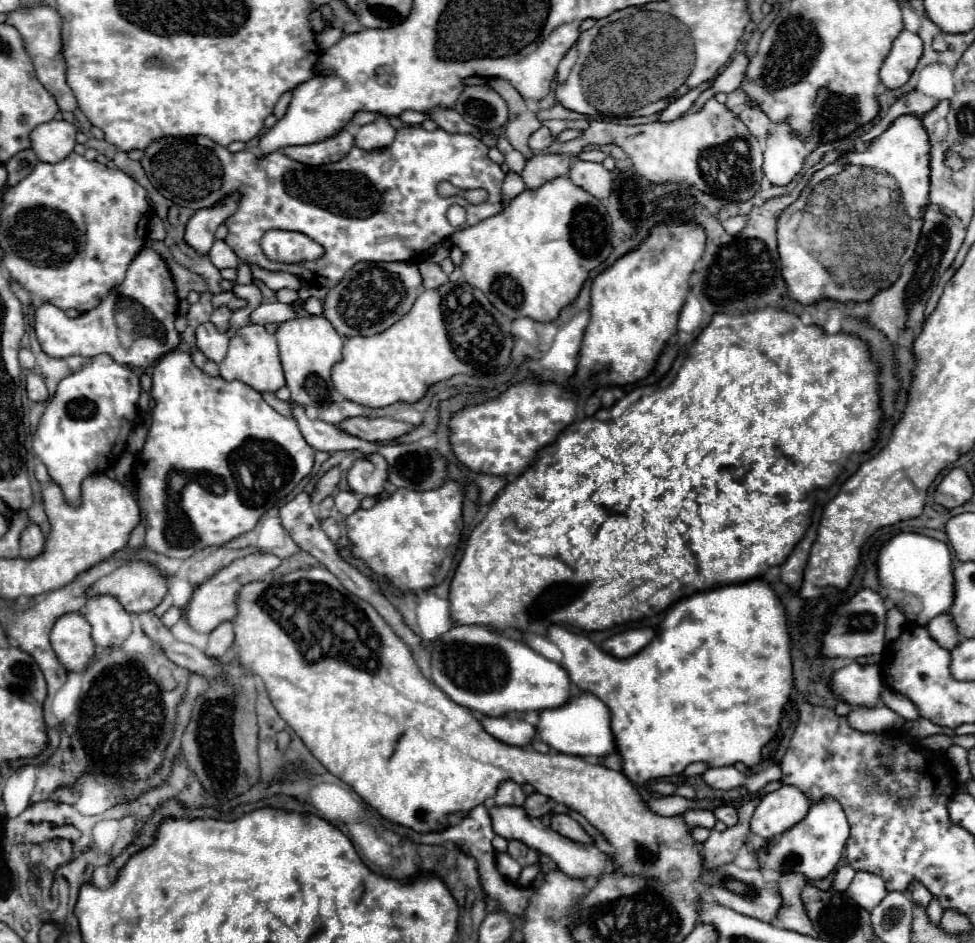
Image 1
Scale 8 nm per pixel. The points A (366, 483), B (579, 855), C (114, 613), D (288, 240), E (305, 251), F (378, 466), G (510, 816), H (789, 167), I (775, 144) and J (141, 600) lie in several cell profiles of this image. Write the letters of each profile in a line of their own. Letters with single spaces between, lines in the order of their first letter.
A F
B G
C
D E
H I
J

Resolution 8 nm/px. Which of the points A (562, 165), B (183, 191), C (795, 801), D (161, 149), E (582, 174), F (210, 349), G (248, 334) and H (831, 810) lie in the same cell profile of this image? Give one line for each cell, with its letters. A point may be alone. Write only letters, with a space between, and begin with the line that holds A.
A
B D
C
E
F
G
H

